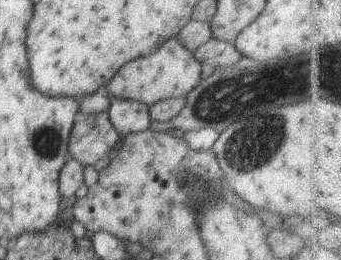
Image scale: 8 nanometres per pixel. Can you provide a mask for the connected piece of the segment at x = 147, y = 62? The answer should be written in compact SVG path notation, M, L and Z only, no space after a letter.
M175 37L167 40L157 52L127 62L127 64L125 64L125 66L123 66L111 80L109 80L109 84L107 84L107 92L112 94L115 98L141 102L149 108L153 104L163 100L169 100L169 98L186 97L191 90L196 88L202 81L201 70L202 63L197 62L193 52Z

